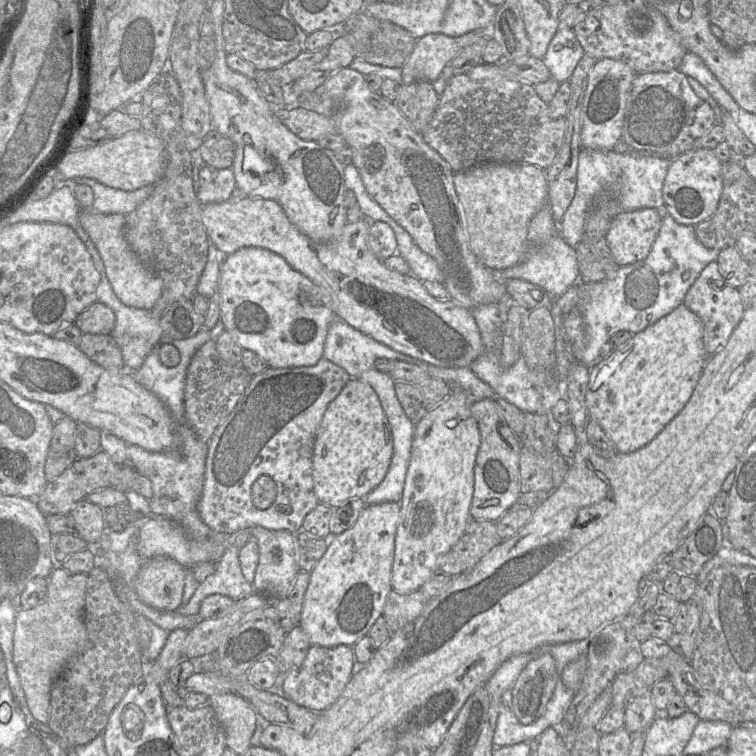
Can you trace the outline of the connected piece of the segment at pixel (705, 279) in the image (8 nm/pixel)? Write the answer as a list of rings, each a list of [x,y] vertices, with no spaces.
[[[717,261],[710,262],[702,270],[699,277],[686,292],[683,304],[702,321],[703,343],[708,357],[727,343],[735,327],[740,322],[746,307],[739,289],[725,283]]]

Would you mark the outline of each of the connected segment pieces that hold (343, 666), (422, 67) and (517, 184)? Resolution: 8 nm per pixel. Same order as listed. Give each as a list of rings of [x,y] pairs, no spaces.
[[[311,645],[304,661],[284,675],[285,698],[314,712],[323,712],[342,694],[352,676],[354,663],[353,648],[348,645],[321,647]]]
[[[474,30],[459,37],[432,33],[417,39],[412,53],[401,68],[403,84],[417,80],[434,82],[462,49],[479,41],[486,33],[487,30]]]
[[[351,67],[342,68],[335,72],[323,84],[321,91],[337,106],[337,111],[333,117],[337,121],[338,132],[344,136],[347,146],[352,150],[352,164],[357,168],[367,193],[397,224],[411,235],[423,252],[435,260],[443,275],[442,284],[447,290],[449,298],[468,310],[473,310],[479,305],[499,303],[503,300],[507,296],[505,282],[496,280],[492,270],[513,267],[527,254],[529,223],[532,217],[548,202],[548,186],[545,171],[532,164],[486,162],[454,173],[449,164],[425,142],[420,133],[414,130],[397,105],[385,99],[379,92],[372,91],[365,80],[365,76]]]

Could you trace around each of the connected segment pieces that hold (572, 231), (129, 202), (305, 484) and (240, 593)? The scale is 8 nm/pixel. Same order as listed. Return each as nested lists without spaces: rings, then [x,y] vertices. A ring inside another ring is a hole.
[[[581,148],[578,155],[577,180],[574,196],[559,224],[559,234],[571,247],[584,237],[585,222],[592,206],[601,197],[615,196],[620,211],[655,208],[663,218],[667,213],[662,189],[670,160],[642,153],[616,153],[613,150]]]
[[[78,177],[76,181],[77,184],[92,188],[94,202],[91,209],[100,214],[128,215],[148,198],[154,189],[154,184],[150,184],[134,191],[124,191],[87,177]]]
[[[323,357],[313,366],[267,367],[252,377],[232,412],[217,426],[207,442],[203,489],[197,502],[197,511],[212,534],[232,534],[253,526],[269,530],[287,530],[291,533],[301,530],[305,516],[319,503],[314,493],[312,477],[317,429],[327,407],[350,378],[344,369]],[[261,475],[271,477],[277,487],[274,502],[265,510],[255,508],[251,500],[252,484]]]
[[[239,549],[225,550],[221,558],[215,563],[215,571],[202,583],[198,584],[195,592],[187,604],[177,610],[182,615],[197,615],[202,601],[214,594],[240,601],[254,592],[252,583],[244,578],[238,559]]]

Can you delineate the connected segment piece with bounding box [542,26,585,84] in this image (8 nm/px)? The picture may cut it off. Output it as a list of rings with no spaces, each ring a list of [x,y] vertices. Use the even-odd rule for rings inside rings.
[[[561,26],[549,43],[542,61],[552,77],[561,84],[570,79],[584,54],[572,28]]]

